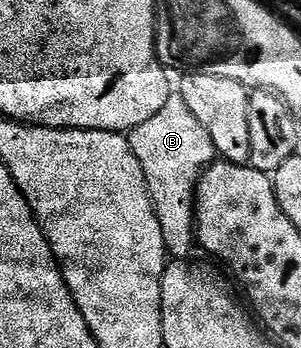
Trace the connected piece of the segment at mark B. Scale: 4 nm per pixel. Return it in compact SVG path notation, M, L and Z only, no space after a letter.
M173 93L150 121L127 132L127 136L134 157L138 157L138 165L142 165L142 173L146 173L146 185L158 225L162 225L162 241L169 256L189 258L196 243L196 186L200 184L204 170L218 159L210 133L206 133L198 117L190 113L186 101Z

